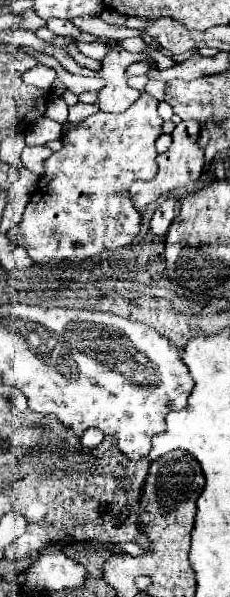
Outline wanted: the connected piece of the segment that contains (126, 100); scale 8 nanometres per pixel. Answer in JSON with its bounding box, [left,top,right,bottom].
[97,41,147,113]

